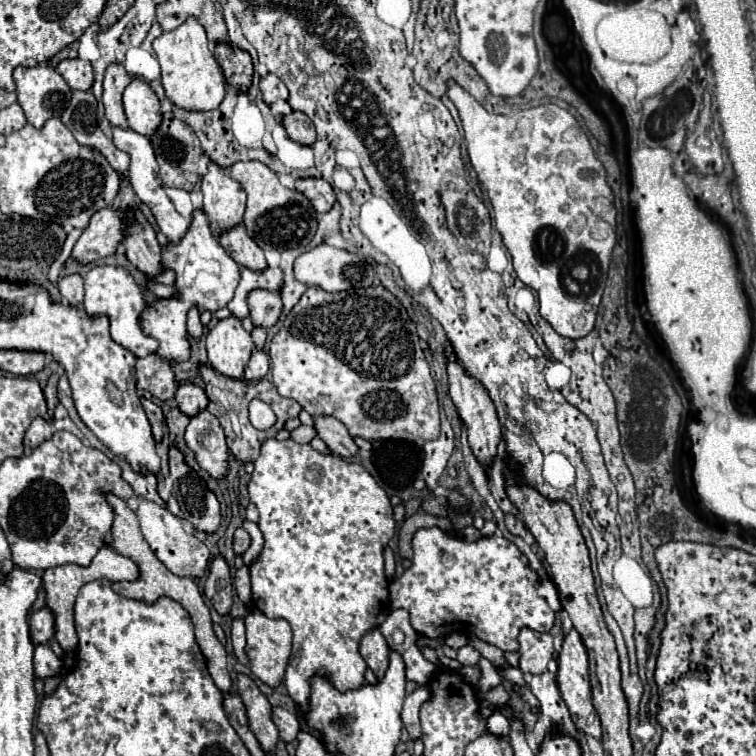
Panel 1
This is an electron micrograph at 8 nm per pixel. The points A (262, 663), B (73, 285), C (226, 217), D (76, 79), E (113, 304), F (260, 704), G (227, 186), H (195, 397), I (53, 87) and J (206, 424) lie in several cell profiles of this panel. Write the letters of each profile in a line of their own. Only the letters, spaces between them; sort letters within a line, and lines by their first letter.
A
B
C G
D
E
F
H
I
J

